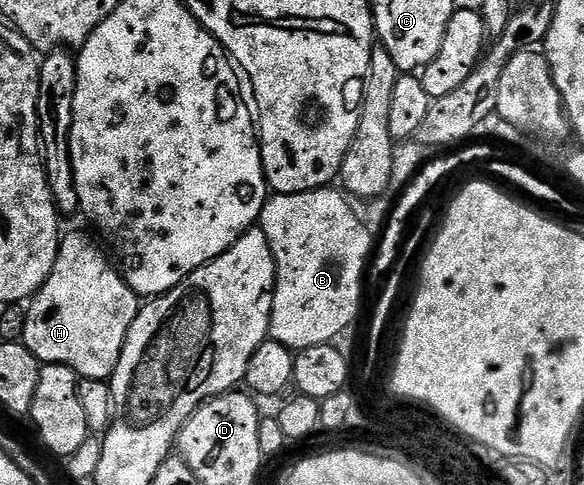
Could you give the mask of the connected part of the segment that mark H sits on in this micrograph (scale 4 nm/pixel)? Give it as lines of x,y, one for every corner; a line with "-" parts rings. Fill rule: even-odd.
66,233
61,239
61,247
57,249
57,259
51,268
51,276
47,276
47,280
33,295
28,303
29,311
25,314
25,338
23,344
37,358
38,363
48,364
51,362
63,363
65,366
70,366
81,378
90,378
91,380
99,380
104,382
112,379
115,368
119,364
119,356
123,352
123,344
127,340
127,332
131,328
131,324
135,320
139,309
139,296
134,292
128,283
125,282
122,271
118,269
112,261
111,263
105,259
105,254
88,238
85,234
69,234

